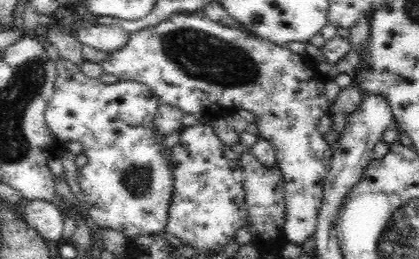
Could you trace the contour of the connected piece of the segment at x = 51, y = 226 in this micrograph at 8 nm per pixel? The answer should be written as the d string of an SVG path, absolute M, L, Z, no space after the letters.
M32 200L22 205L24 220L45 240L61 241L63 218L61 212L49 202Z

